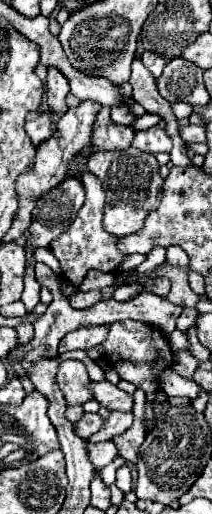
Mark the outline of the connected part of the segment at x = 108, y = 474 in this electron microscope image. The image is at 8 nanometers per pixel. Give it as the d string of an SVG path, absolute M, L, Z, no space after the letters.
M117 456L113 462L101 469L101 477L106 485L111 485L116 481L116 472L121 466L126 465L127 461L121 456Z

